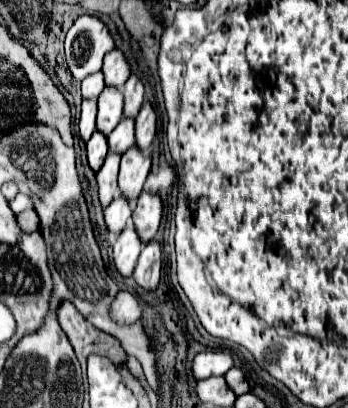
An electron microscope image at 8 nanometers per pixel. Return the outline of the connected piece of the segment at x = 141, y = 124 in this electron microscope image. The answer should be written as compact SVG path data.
M149 101L143 103L139 115L135 117L135 145L137 149L147 149L155 137L155 129L157 129L157 117L155 111L151 107Z

